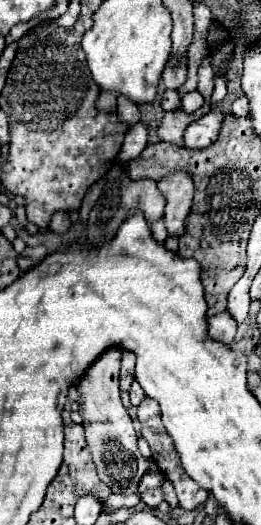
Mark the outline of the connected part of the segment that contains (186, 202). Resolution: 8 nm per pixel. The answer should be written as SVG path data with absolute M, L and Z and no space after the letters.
M186 172L168 174L158 182L158 190L166 198L166 212L164 212L166 230L170 236L180 238L182 232L186 232L184 224L192 208L192 196L194 196L192 178Z

